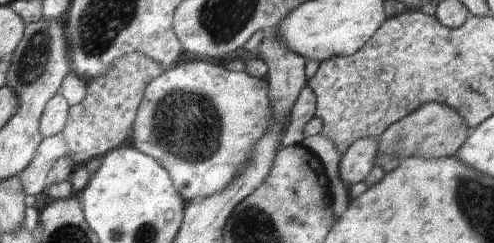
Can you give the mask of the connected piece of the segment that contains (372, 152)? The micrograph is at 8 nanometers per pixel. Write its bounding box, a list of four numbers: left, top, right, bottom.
[339,137,377,187]

